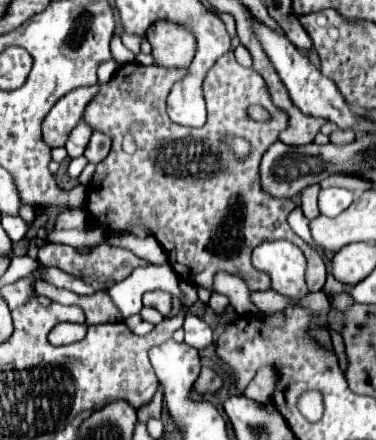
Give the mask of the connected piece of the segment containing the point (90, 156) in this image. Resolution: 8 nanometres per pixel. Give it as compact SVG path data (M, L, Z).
M96 131L90 137L90 143L88 143L86 151L84 151L84 157L88 159L88 163L96 165L96 163L100 163L108 155L108 151L110 151L110 139Z

